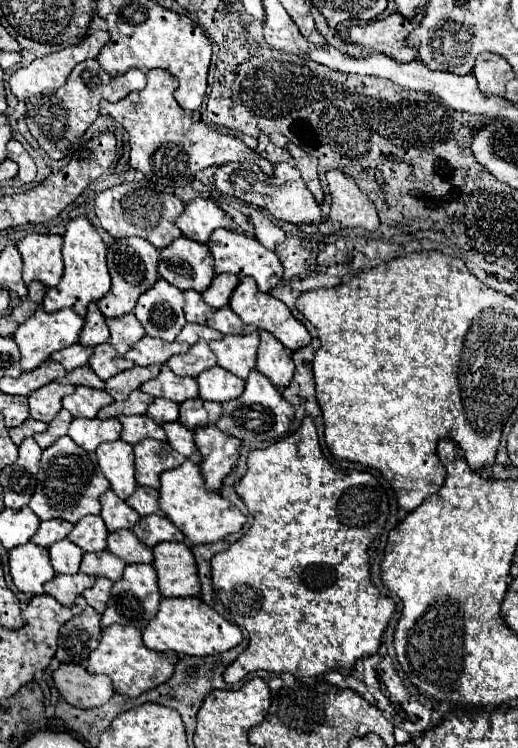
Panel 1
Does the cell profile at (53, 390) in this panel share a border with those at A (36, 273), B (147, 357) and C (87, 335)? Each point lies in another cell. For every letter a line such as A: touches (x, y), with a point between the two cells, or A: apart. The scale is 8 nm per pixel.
A: apart
B: apart
C: apart

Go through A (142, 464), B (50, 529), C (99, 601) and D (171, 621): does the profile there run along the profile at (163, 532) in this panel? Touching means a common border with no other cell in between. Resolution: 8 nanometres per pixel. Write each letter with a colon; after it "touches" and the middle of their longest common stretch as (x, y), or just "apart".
A: apart
B: apart
C: apart
D: apart

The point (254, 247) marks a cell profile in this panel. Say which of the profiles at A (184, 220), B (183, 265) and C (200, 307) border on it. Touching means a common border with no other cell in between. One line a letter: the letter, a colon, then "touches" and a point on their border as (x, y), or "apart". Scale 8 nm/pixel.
A: touches (218, 228)
B: touches (211, 258)
C: apart

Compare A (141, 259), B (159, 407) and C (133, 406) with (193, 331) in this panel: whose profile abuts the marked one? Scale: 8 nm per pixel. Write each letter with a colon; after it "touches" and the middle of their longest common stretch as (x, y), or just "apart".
A: apart
B: apart
C: apart

